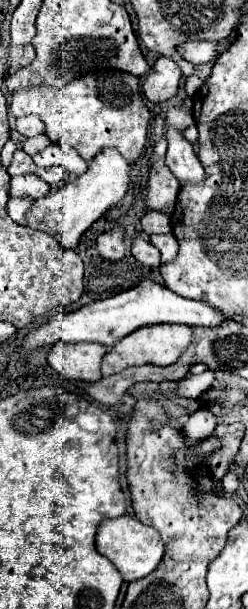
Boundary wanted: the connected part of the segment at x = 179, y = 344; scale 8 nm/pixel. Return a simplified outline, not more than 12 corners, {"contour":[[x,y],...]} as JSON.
{"contour":[[148,325],[102,359],[110,377],[132,365],[172,365],[190,345],[188,325]]}

